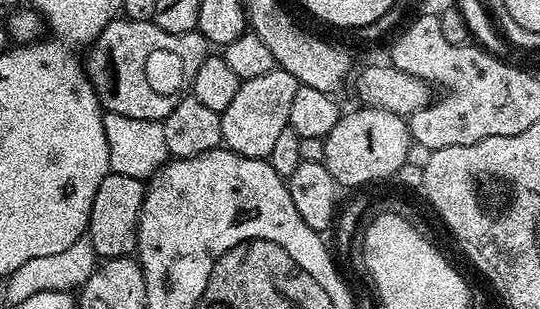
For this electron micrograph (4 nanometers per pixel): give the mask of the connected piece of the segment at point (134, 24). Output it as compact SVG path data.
M119 16L114 21L108 23L104 28L104 32L100 32L93 39L94 42L90 46L90 55L85 55L84 65L86 67L86 74L90 77L92 88L96 92L99 102L102 104L103 111L110 111L112 113L119 113L120 116L128 116L137 120L150 120L161 122L162 119L168 116L168 112L172 112L172 108L176 108L179 98L183 97L182 90L191 85L196 76L196 71L200 69L200 64L204 64L204 60L208 57L208 43L201 34L191 32L188 34L173 34L172 32L164 32L164 28L160 28L155 22L141 22L140 20L132 20L125 16Z

